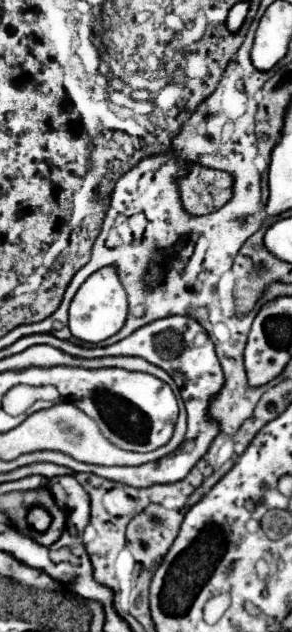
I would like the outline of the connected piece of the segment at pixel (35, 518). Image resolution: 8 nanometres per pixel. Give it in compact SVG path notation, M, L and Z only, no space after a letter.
M35 505L33 509L29 509L27 513L27 523L29 527L33 527L39 533L45 533L45 529L49 529L49 521L53 521L49 517L49 513L45 513L45 509L41 509L39 505Z

